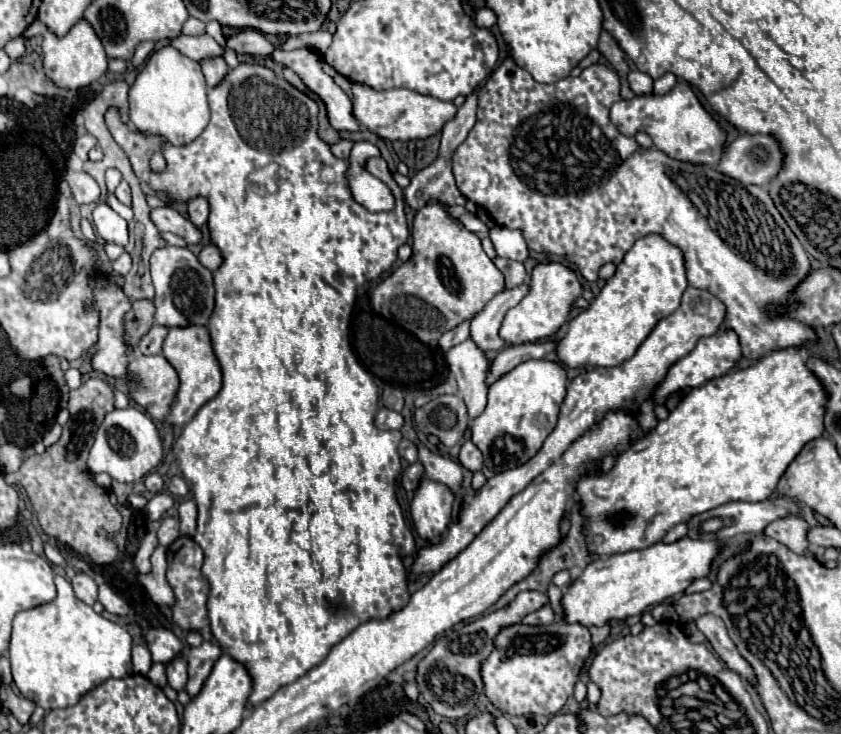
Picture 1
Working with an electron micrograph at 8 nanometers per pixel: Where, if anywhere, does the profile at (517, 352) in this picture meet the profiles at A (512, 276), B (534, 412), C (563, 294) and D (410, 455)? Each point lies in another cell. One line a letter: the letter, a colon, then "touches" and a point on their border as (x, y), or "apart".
A: apart
B: touches (515, 367)
C: touches (529, 342)
D: apart

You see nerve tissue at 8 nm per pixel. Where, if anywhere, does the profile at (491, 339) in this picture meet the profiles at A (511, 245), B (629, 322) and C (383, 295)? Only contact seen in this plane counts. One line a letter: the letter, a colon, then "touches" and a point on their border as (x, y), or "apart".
A: apart
B: apart
C: touches (487, 304)

